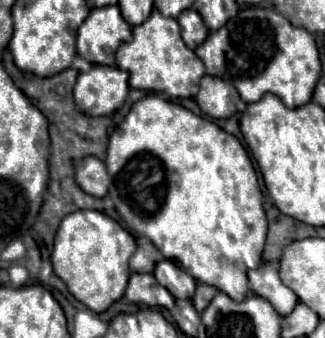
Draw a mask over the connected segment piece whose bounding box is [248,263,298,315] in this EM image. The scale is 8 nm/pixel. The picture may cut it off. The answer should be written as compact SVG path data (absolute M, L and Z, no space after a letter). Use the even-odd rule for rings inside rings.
M262 263L260 267L248 271L252 293L268 299L280 315L288 315L298 303L296 293L280 281L278 267L274 263Z

